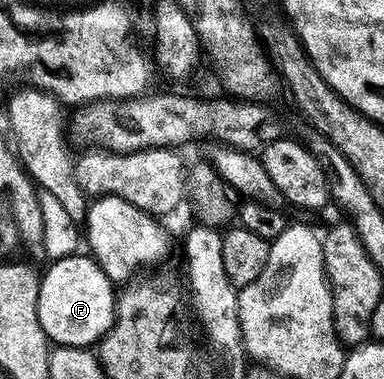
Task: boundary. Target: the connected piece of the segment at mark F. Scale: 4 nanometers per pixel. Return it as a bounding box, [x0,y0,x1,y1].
[38,252,118,348]

